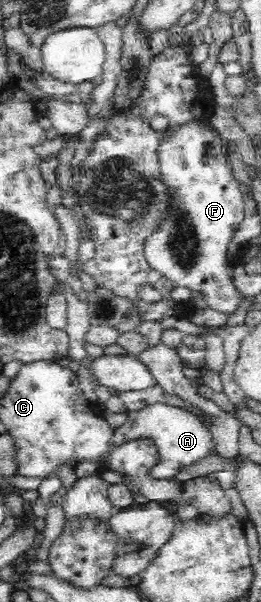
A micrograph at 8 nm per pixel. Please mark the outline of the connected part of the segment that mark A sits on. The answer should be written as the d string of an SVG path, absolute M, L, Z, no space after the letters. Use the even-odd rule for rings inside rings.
M169 402L145 404L137 410L126 410L127 420L114 429L114 442L119 445L137 440L151 439L158 446L158 463L149 470L149 476L155 480L172 480L181 470L203 460L211 452L211 433L202 418L195 412L175 406Z

